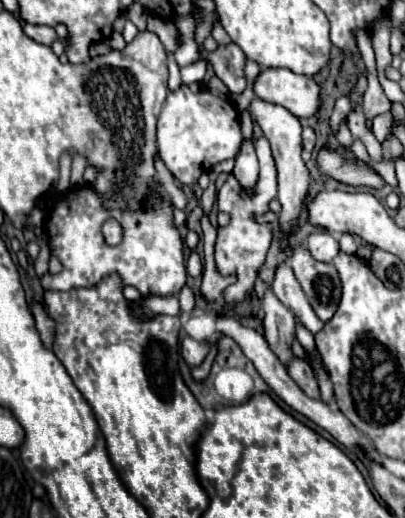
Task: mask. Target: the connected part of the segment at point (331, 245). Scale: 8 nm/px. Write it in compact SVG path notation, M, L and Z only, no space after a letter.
M316 232L308 238L308 250L318 262L332 262L338 250L338 240L330 232Z

